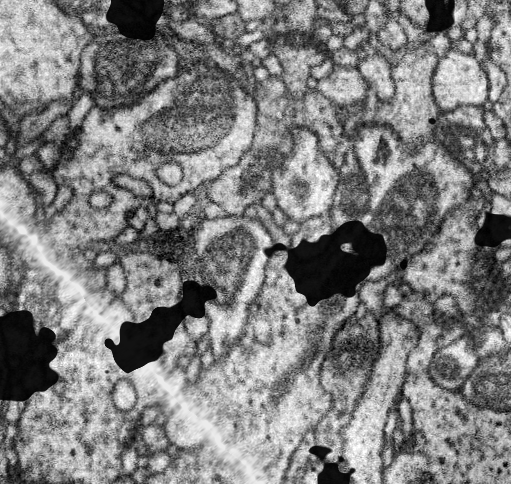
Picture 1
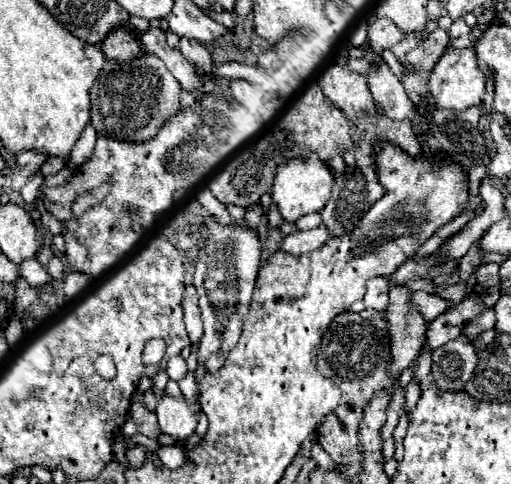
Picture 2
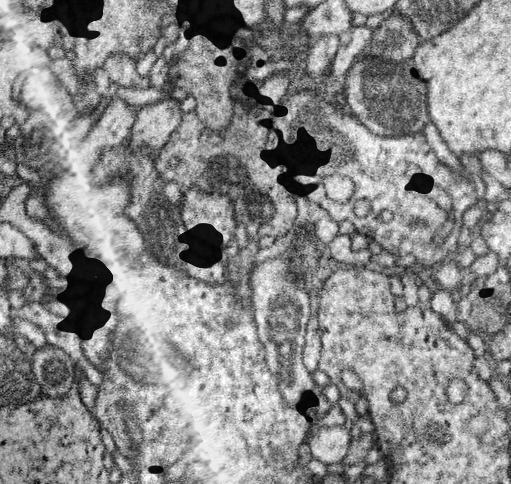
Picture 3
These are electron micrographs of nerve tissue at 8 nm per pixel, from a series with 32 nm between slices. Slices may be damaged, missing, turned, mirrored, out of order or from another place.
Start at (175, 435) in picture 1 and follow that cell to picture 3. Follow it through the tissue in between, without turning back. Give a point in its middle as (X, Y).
(329, 445)

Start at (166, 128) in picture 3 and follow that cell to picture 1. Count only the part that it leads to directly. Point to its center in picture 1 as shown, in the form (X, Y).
(345, 86)

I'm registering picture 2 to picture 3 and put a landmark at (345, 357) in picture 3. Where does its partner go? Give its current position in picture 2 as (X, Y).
(160, 329)

